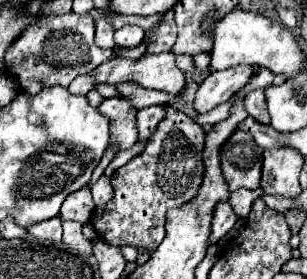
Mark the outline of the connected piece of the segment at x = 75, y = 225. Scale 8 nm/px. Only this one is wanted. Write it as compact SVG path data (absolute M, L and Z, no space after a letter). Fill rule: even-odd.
M62 220L62 228L64 228L64 244L72 252L88 258L92 254L92 242L88 238L84 238L82 224L80 222L64 222Z

